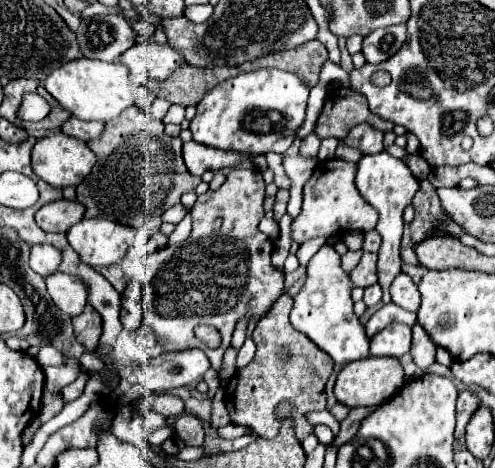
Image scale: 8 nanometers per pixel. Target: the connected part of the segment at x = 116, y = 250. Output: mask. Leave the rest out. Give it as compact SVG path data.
M82 219L68 231L68 243L90 267L118 263L132 245L136 231L108 219Z

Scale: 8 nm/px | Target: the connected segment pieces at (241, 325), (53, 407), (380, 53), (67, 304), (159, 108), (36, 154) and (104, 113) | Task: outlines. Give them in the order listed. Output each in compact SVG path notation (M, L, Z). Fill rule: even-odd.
M242 317L242 319L236 323L236 327L234 327L234 335L232 335L232 345L234 345L236 349L242 347L244 339L246 339L246 329L248 329L248 319Z
M44 393L44 397L42 397L42 411L40 411L40 417L38 417L40 423L50 421L54 415L58 415L62 411L62 407L64 407L64 401L60 399L60 395Z
M392 25L386 29L376 29L372 35L364 37L362 55L366 63L382 63L390 59L398 47L404 45L406 39L406 25Z
M56 271L50 277L46 277L46 285L52 301L64 313L76 317L84 311L88 301L88 285L80 277Z
M156 99L156 101L152 103L152 107L150 107L150 115L152 115L154 119L162 119L162 117L166 115L168 107L170 107L170 101L166 101L166 99Z
M50 133L42 139L36 141L34 149L32 149L32 169L34 173L46 181L52 187L68 187L68 185L80 185L84 181L84 177L92 171L96 163L94 153L88 149L88 145L84 141L78 141L70 135L64 133Z
M76 59L64 63L44 81L46 91L58 99L58 103L82 121L110 121L118 117L126 107L134 105L128 69L124 65L114 65L98 59Z

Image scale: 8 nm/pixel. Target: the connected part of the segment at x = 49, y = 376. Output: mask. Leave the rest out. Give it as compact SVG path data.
M68 357L68 363L60 367L44 367L44 389L48 389L48 393L60 393L78 377L80 371L82 367L74 357Z

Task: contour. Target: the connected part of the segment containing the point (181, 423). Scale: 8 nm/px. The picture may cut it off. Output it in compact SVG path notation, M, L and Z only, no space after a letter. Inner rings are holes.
M182 415L176 419L176 435L186 443L186 445L202 445L204 441L204 429L198 417L192 415Z

